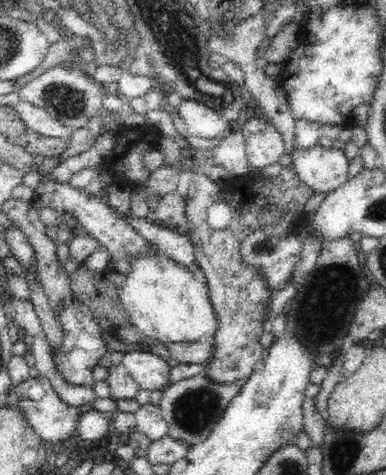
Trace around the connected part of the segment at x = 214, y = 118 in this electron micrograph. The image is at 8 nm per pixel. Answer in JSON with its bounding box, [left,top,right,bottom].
[177,99,230,140]

